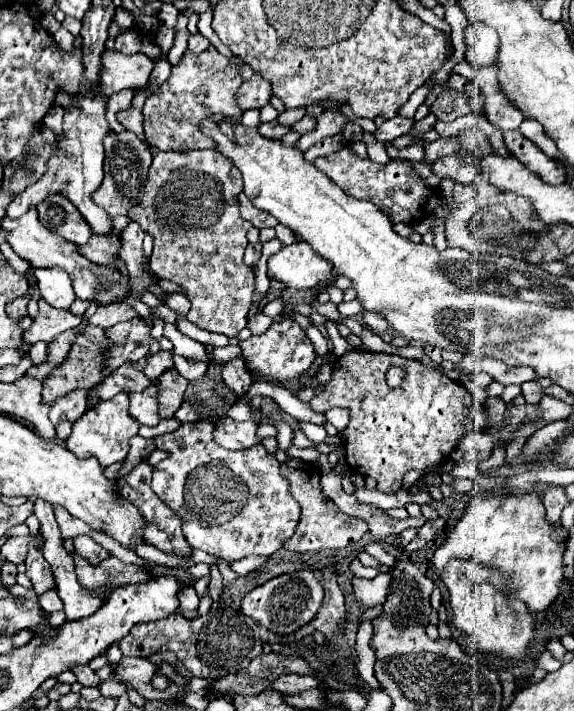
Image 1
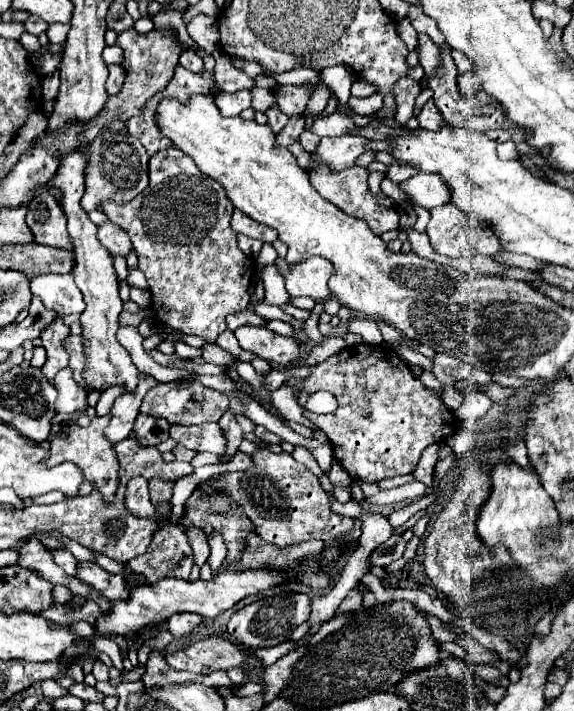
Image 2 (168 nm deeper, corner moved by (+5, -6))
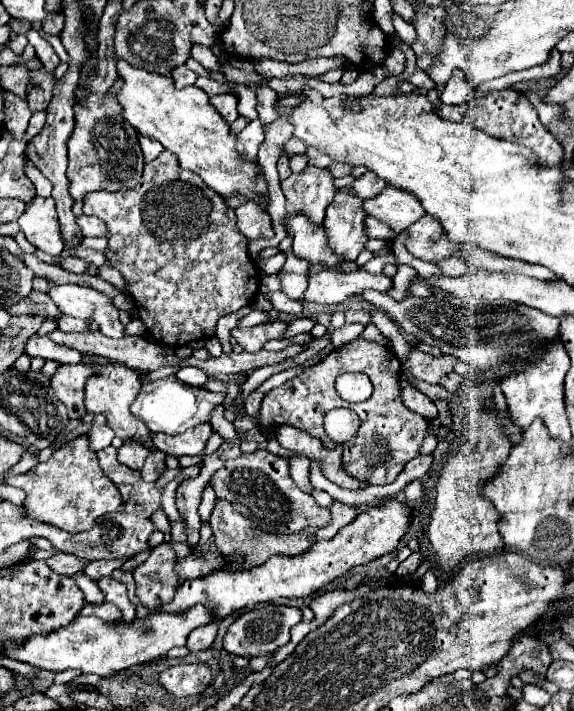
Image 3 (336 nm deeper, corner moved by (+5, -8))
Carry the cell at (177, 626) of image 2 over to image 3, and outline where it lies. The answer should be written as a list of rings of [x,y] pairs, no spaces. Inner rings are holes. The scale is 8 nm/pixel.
[[[208,623],[204,627],[196,627],[190,635],[188,635],[188,641],[186,641],[186,647],[190,651],[200,651],[200,649],[208,649],[216,637],[216,631],[218,631],[218,623]]]

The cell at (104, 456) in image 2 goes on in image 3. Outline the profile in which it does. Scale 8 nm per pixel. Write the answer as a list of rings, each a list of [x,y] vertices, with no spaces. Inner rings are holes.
[[[86,433],[74,437],[62,449],[54,451],[52,457],[44,463],[38,463],[34,471],[20,475],[8,473],[6,483],[28,493],[28,499],[24,501],[28,515],[38,521],[48,521],[70,533],[90,529],[100,515],[106,515],[120,507],[120,491],[100,469],[98,455],[90,451]]]

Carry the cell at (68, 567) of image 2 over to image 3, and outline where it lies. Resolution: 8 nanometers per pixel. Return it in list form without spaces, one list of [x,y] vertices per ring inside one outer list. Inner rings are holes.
[[[76,573],[76,575],[72,575],[72,579],[78,583],[78,587],[82,589],[82,593],[84,593],[84,597],[86,597],[88,603],[102,603],[104,601],[104,597],[100,595],[96,583],[86,573],[80,573],[80,575]]]

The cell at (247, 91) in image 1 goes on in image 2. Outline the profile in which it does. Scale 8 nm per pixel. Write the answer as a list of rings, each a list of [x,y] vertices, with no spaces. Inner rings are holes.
[[[220,91],[214,97],[216,107],[220,109],[220,113],[224,113],[224,117],[232,117],[232,115],[240,115],[244,109],[250,107],[250,91],[236,91],[236,93],[224,93]]]

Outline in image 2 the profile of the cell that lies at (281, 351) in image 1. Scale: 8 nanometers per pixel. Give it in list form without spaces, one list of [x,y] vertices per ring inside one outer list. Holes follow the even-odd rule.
[[[244,325],[244,327],[238,327],[234,335],[240,341],[240,347],[244,351],[252,351],[254,355],[258,355],[260,359],[266,359],[272,365],[290,365],[300,357],[296,339],[276,335],[266,327]]]

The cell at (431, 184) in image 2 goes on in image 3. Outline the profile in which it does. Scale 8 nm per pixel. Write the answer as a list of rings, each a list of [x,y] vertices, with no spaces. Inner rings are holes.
[[[398,187],[382,189],[380,195],[364,203],[364,211],[388,223],[396,231],[396,235],[426,215],[420,199],[416,199],[416,195],[412,195],[410,191]]]

